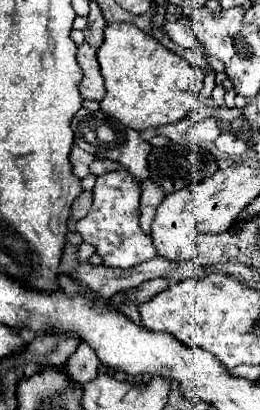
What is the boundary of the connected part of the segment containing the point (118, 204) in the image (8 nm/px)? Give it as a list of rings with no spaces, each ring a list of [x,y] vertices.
[[[126,170],[108,172],[96,178],[96,186],[92,190],[92,208],[86,218],[76,222],[76,232],[84,238],[84,242],[96,248],[96,254],[104,260],[104,266],[110,268],[132,268],[156,256],[152,238],[142,232],[138,226],[140,220],[140,184]]]

